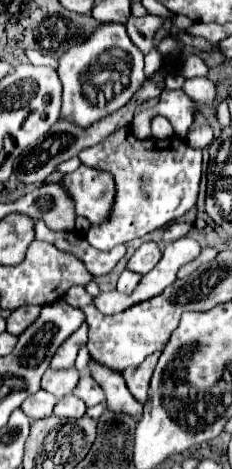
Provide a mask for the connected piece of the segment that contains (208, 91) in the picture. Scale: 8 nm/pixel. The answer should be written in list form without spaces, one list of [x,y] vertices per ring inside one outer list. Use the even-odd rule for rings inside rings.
[[[194,77],[194,79],[186,79],[184,83],[184,91],[190,99],[198,101],[198,103],[212,103],[216,99],[216,87],[212,81],[208,81],[206,77]]]

